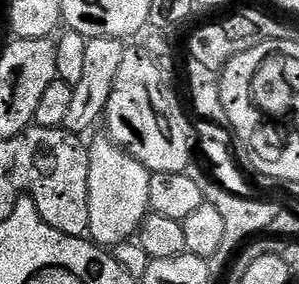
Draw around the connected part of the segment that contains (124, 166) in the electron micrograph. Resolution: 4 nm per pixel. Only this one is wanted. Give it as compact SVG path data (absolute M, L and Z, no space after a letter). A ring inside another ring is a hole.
M101 134L94 144L88 145L87 210L89 211L88 239L94 244L112 250L117 244L132 241L140 233L141 224L150 215L147 189L151 186L149 169L144 168L131 154L127 154Z

